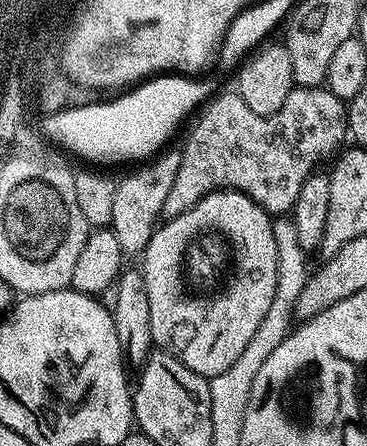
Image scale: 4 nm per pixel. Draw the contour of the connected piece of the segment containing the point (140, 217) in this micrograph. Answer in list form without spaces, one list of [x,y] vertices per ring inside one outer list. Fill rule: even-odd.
[[[160,152],[154,159],[132,168],[135,170],[116,184],[109,227],[117,235],[117,243],[121,243],[124,254],[142,254],[163,217],[165,198],[169,196],[169,187],[173,187],[173,179],[177,179],[177,169],[183,158],[182,152],[167,152]]]

